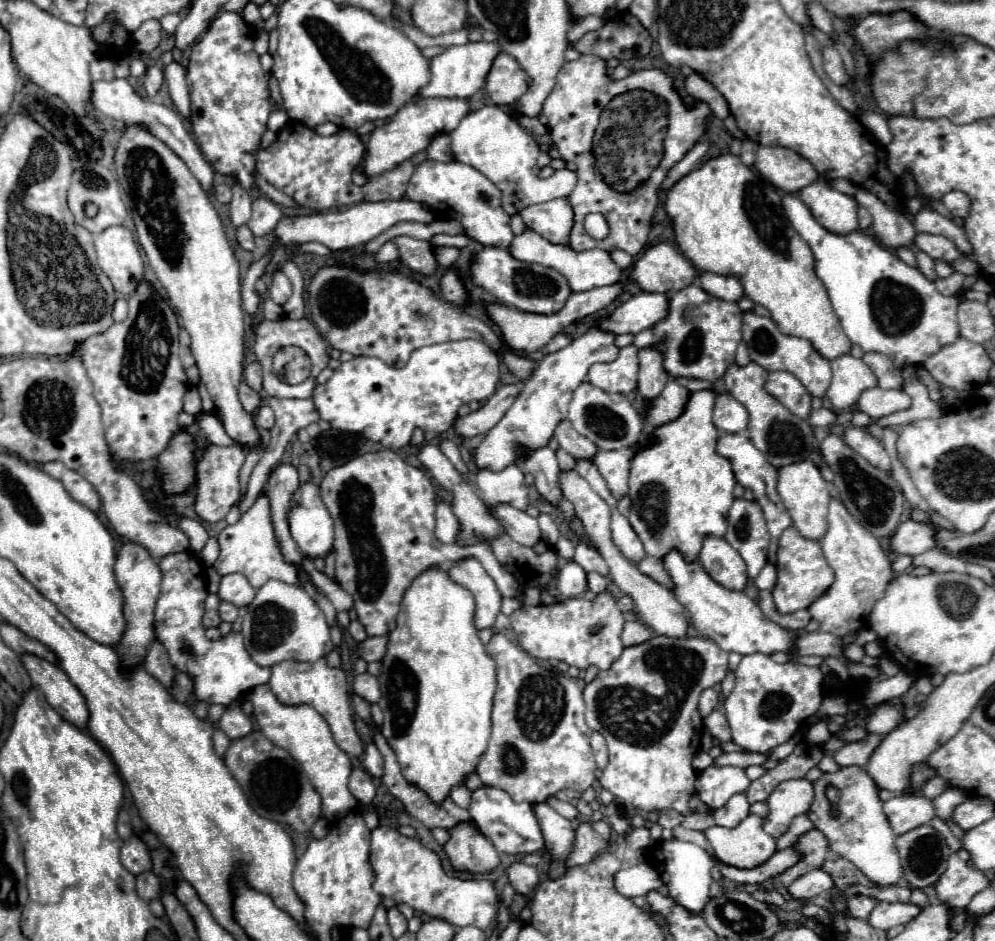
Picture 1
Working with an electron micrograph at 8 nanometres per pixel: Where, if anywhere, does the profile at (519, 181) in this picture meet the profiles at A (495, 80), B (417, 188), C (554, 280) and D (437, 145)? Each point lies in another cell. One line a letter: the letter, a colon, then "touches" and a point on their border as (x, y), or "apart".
A: touches (497, 104)
B: touches (490, 180)
C: apart
D: touches (450, 147)

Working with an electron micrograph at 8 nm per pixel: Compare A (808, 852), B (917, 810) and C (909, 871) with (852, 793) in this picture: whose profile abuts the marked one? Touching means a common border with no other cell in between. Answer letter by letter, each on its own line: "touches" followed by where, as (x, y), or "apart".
A: touches (825, 837)
B: touches (888, 821)
C: touches (895, 846)

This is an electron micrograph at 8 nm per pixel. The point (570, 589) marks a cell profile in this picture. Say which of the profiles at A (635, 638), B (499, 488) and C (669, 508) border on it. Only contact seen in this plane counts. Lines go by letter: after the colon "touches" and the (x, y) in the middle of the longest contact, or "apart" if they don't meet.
A: apart
B: apart
C: apart

